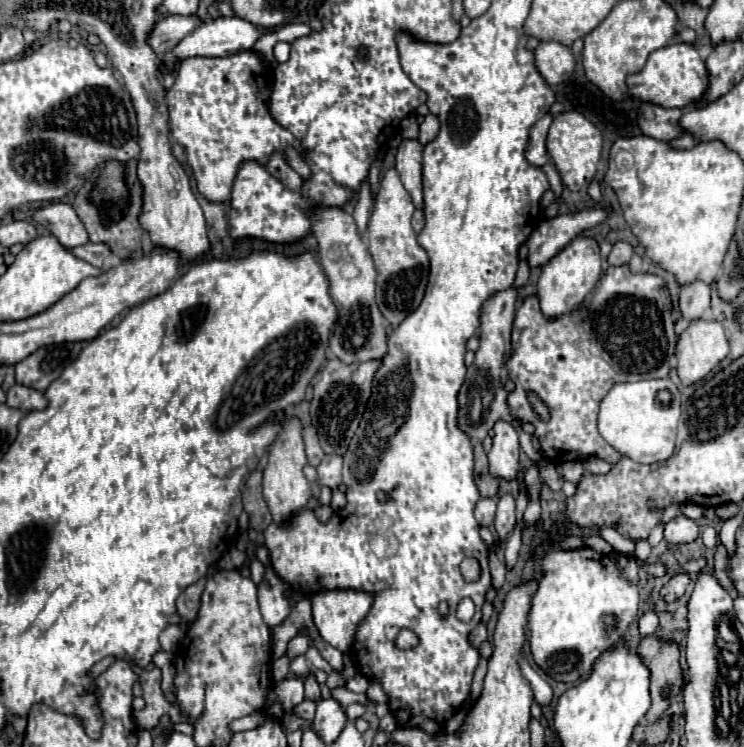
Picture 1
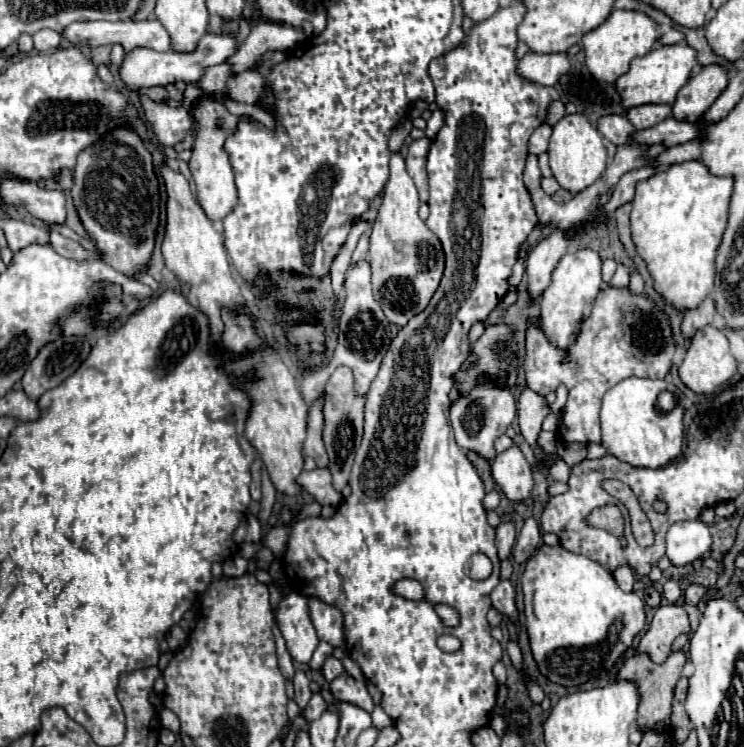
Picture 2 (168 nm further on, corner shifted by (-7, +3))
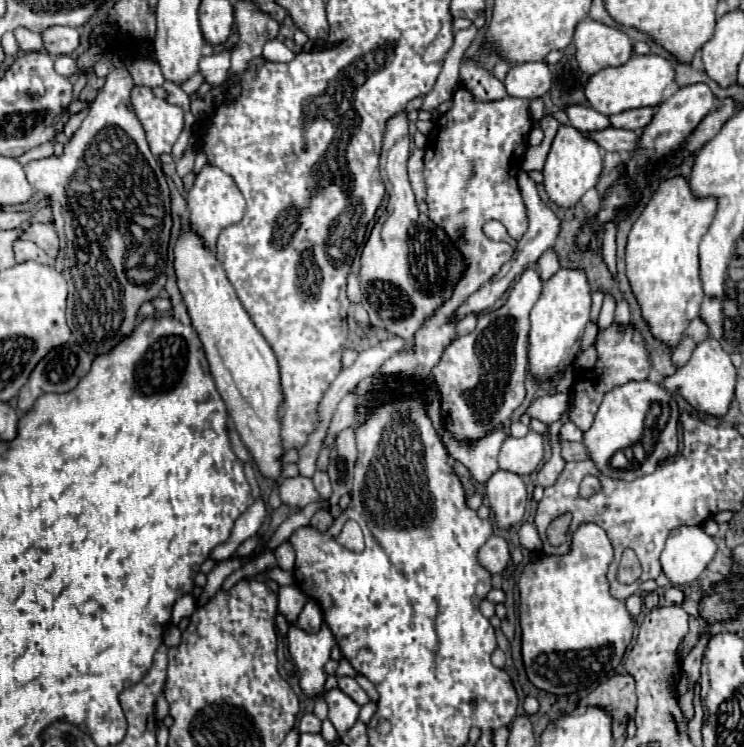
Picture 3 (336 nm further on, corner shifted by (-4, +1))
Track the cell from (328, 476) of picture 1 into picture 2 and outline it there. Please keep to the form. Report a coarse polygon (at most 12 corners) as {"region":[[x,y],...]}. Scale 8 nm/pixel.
{"region":[[327,469],[303,471],[297,485],[321,505],[337,507],[341,493]]}

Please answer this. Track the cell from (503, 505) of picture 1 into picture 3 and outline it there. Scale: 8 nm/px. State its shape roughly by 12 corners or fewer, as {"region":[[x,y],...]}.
{"region":[[490,537],[478,561],[492,575],[502,573],[510,553],[504,537]]}

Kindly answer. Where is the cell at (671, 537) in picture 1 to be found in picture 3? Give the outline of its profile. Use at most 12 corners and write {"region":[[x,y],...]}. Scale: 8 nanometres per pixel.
{"region":[[676,527],[660,555],[674,585],[694,581],[716,553],[702,527]]}

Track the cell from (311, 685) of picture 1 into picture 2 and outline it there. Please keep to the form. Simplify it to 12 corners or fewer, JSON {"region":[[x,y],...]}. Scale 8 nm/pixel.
{"region":[[313,693],[309,705],[303,711],[307,723],[325,713],[323,697]]}

